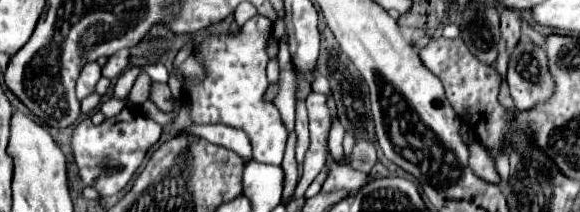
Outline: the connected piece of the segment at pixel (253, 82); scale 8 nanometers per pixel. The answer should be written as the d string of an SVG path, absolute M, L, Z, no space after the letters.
M253 16L249 22L245 22L237 32L227 32L227 34L213 34L207 36L197 48L195 56L201 62L205 76L197 82L191 82L187 88L183 88L181 102L183 108L189 110L189 118L193 124L227 124L231 128L243 130L253 146L253 158L257 162L265 164L281 164L283 152L285 152L285 142L287 142L287 130L285 124L281 122L281 114L273 104L263 102L263 92L267 90L267 40L271 34L273 22L265 16Z

